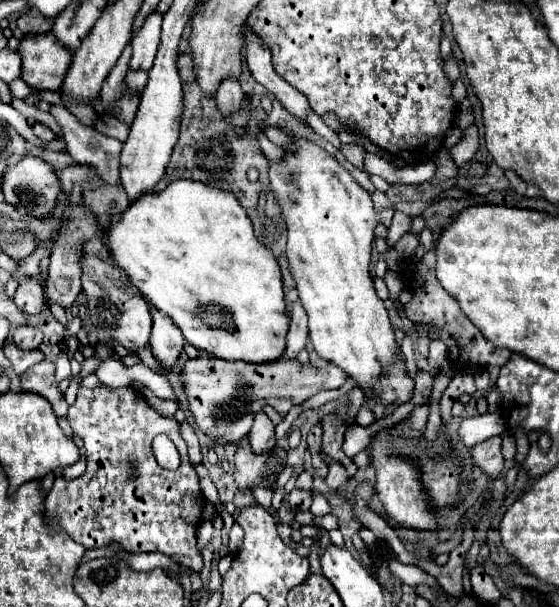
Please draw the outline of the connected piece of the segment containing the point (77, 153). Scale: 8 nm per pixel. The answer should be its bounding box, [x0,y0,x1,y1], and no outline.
[49,105,123,185]

